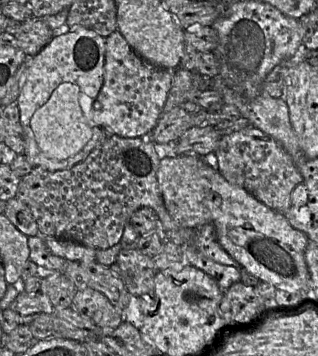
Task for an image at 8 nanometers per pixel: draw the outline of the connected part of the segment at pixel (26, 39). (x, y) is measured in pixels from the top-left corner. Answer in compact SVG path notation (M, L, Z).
M30 18L22 23L16 37L19 49L27 57L35 56L53 38L55 32L45 23L43 19Z

